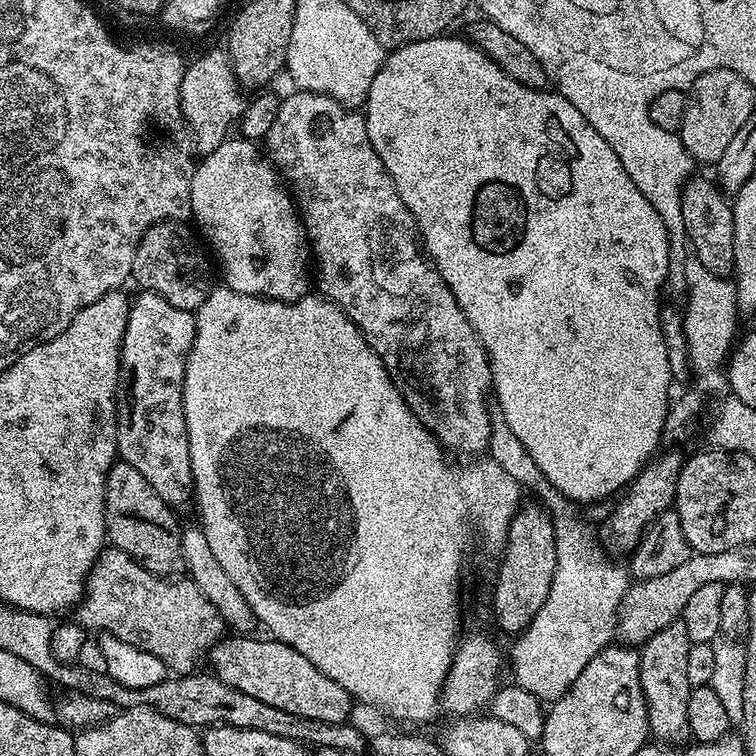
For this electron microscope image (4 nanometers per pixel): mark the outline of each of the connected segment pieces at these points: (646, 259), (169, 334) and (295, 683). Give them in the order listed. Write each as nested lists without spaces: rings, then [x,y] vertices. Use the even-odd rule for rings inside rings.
[[[441,34],[439,36],[431,36],[425,40],[419,40],[418,42],[410,42],[406,46],[389,51],[385,55],[384,62],[374,78],[373,85],[370,86],[366,101],[368,112],[365,111],[363,113],[366,130],[370,134],[370,142],[378,154],[378,158],[382,158],[382,166],[386,166],[386,170],[390,174],[390,178],[394,182],[402,202],[406,202],[410,214],[416,220],[418,236],[422,241],[422,247],[428,259],[435,264],[438,274],[446,282],[446,286],[450,286],[458,306],[462,306],[466,318],[474,326],[474,330],[486,350],[488,361],[490,362],[490,370],[492,371],[494,404],[495,407],[496,404],[500,407],[500,412],[504,415],[504,424],[512,431],[513,438],[524,447],[525,454],[532,459],[533,466],[548,479],[548,484],[552,487],[552,490],[566,497],[569,502],[575,502],[577,505],[592,504],[595,500],[606,499],[607,496],[613,495],[612,497],[615,497],[621,490],[627,489],[628,485],[643,471],[644,465],[653,459],[654,453],[661,447],[661,445],[659,446],[660,436],[662,440],[662,437],[665,435],[664,419],[668,417],[668,409],[670,407],[668,387],[673,387],[674,384],[670,365],[667,362],[666,344],[660,333],[662,300],[660,300],[659,288],[663,286],[664,279],[668,276],[668,267],[670,267],[668,259],[668,231],[666,226],[662,226],[662,218],[658,218],[658,210],[654,210],[654,206],[650,206],[650,202],[646,202],[642,190],[638,190],[638,186],[634,186],[634,182],[630,182],[630,174],[626,174],[626,166],[622,166],[622,162],[618,162],[618,154],[614,154],[614,150],[608,145],[606,138],[602,138],[602,134],[598,134],[598,130],[594,130],[594,126],[590,126],[590,122],[586,122],[586,118],[582,118],[582,114],[578,114],[578,110],[574,110],[574,106],[570,106],[570,102],[566,97],[561,96],[555,90],[527,88],[522,86],[522,82],[514,82],[514,78],[507,76],[471,40],[463,35],[460,35],[461,37],[452,35]]]
[[[137,291],[137,296],[131,301],[128,310],[128,321],[126,322],[126,334],[122,342],[120,351],[120,374],[122,377],[122,387],[118,393],[118,407],[116,409],[116,451],[119,459],[128,463],[138,470],[147,482],[150,482],[155,493],[161,496],[164,503],[173,510],[181,510],[187,504],[191,505],[194,500],[194,474],[190,466],[190,442],[188,441],[188,431],[186,430],[186,414],[184,413],[184,375],[186,374],[186,362],[192,349],[192,343],[196,337],[196,317],[186,310],[178,310],[178,306],[170,306],[166,298],[162,298],[153,292]]]
[[[232,634],[222,638],[212,647],[210,653],[211,671],[226,686],[242,690],[242,694],[251,694],[266,706],[278,706],[278,710],[290,710],[302,718],[314,718],[318,722],[343,724],[354,707],[354,701],[348,691],[334,678],[326,678],[310,658],[302,658],[298,650],[286,646],[281,640],[263,638],[252,640],[248,634]]]

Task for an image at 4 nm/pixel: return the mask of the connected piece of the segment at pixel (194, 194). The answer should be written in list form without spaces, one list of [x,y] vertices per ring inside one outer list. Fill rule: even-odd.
[[[229,138],[220,143],[218,150],[207,153],[203,157],[204,160],[195,165],[192,174],[192,185],[190,186],[190,198],[192,199],[192,215],[191,219],[196,220],[195,227],[202,233],[204,231],[203,239],[206,241],[207,247],[214,253],[216,251],[215,259],[218,261],[218,268],[224,271],[223,283],[227,287],[232,288],[236,292],[241,292],[247,296],[262,296],[265,300],[281,300],[287,304],[292,303],[294,300],[301,300],[303,296],[309,295],[310,288],[308,288],[308,280],[304,277],[304,271],[309,271],[310,268],[310,241],[308,233],[304,231],[304,223],[300,220],[300,213],[296,210],[296,205],[285,185],[282,183],[281,177],[278,175],[275,168],[266,159],[265,153],[260,152],[255,143],[243,138]]]

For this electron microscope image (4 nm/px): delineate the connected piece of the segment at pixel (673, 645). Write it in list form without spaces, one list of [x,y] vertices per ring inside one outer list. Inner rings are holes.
[[[681,619],[670,622],[670,626],[662,626],[662,630],[658,630],[658,634],[639,649],[640,682],[647,704],[649,735],[665,745],[680,746],[691,737],[687,703],[694,687],[694,681],[688,677],[688,655],[692,651],[694,645],[687,637]]]

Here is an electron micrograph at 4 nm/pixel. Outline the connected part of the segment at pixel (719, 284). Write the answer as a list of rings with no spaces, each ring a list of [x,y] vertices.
[[[695,258],[687,259],[683,266],[686,286],[683,317],[689,367],[693,373],[710,374],[719,366],[721,369],[736,340],[734,334],[740,318],[736,287],[729,279],[712,274]]]

